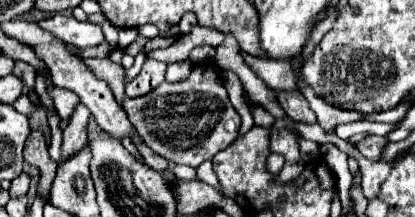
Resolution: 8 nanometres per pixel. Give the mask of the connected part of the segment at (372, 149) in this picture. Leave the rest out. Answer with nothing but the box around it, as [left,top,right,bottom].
[357,136,387,160]

